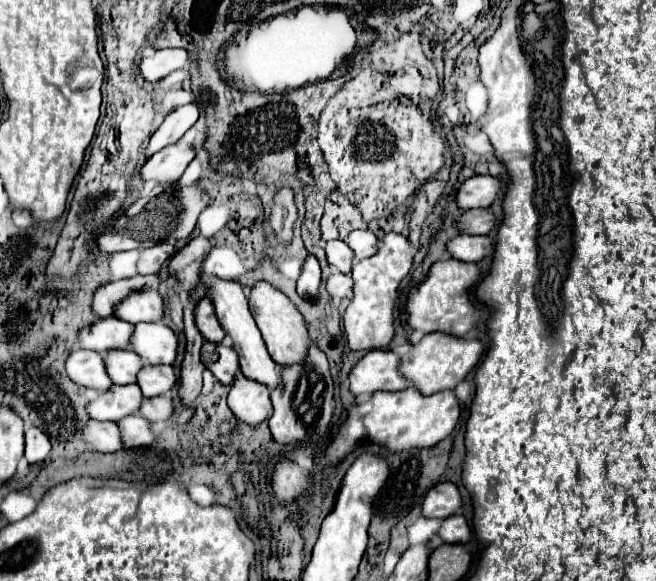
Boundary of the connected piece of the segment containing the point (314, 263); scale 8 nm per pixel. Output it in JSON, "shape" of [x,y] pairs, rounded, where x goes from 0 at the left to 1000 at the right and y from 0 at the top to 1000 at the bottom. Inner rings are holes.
{"shape":[[[470,439],[460,456],[460,470],[454,477],[454,508],[457,511],[482,511],[485,491],[488,491],[488,456],[479,439]]]}

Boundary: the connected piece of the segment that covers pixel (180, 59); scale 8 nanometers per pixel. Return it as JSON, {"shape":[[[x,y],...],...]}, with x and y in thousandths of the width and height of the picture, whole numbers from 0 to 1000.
{"shape":[[[241,84],[216,98],[210,119],[223,139],[241,139],[262,122],[284,119],[290,98],[280,84]]]}

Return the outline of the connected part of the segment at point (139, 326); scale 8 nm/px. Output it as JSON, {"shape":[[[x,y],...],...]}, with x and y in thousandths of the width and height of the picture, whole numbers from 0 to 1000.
{"shape":[[[247,552],[207,556],[198,580],[198,597],[216,614],[220,625],[262,628],[268,618],[271,583],[265,570]]]}

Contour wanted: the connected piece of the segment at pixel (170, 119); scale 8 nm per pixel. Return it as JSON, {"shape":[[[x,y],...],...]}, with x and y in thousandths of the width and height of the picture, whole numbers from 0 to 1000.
{"shape":[[[296,177],[271,184],[268,191],[262,191],[259,198],[253,198],[250,212],[238,222],[238,229],[226,243],[226,253],[220,256],[223,274],[229,274],[244,256],[268,246],[299,212],[302,198],[305,198],[305,191],[302,191],[302,184]]]}

